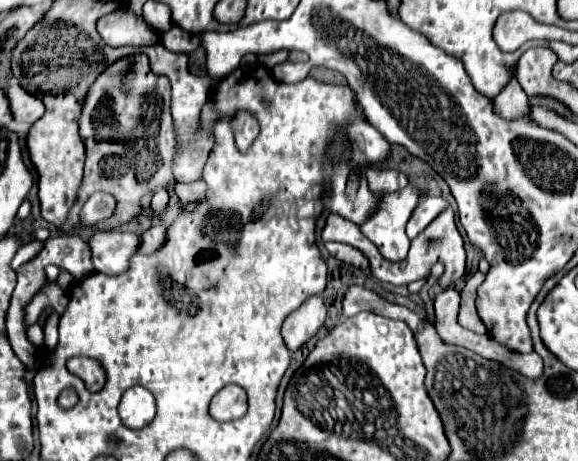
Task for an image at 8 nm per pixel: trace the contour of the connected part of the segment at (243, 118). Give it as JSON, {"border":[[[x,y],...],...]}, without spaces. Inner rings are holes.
{"border":[[[240,113],[236,115],[236,119],[232,121],[232,129],[234,129],[234,137],[236,137],[236,145],[240,151],[246,151],[250,147],[250,143],[256,139],[260,127],[258,123],[252,119],[252,115],[248,113]]]}

